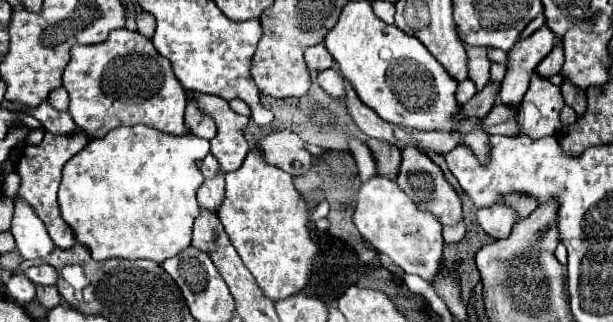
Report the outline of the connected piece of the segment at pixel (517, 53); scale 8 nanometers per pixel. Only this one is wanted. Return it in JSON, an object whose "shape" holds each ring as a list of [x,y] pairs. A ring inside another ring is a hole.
{"shape":[[[542,27],[528,39],[520,39],[512,51],[508,53],[508,71],[500,87],[500,101],[508,105],[520,105],[520,99],[528,90],[530,75],[536,69],[536,65],[552,51],[556,35],[548,29]]]}

